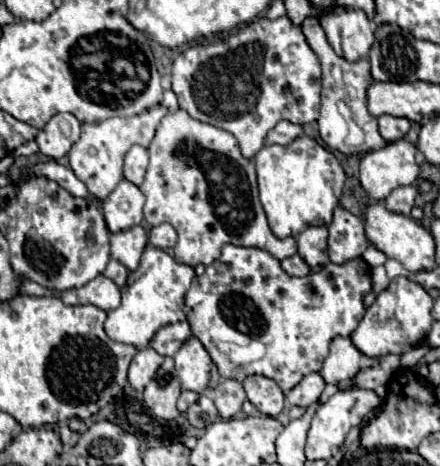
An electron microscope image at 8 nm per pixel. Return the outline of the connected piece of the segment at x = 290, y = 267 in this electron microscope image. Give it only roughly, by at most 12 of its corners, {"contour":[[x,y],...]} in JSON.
{"contour":[[300,255],[282,261],[288,275],[304,277],[312,271]]}

